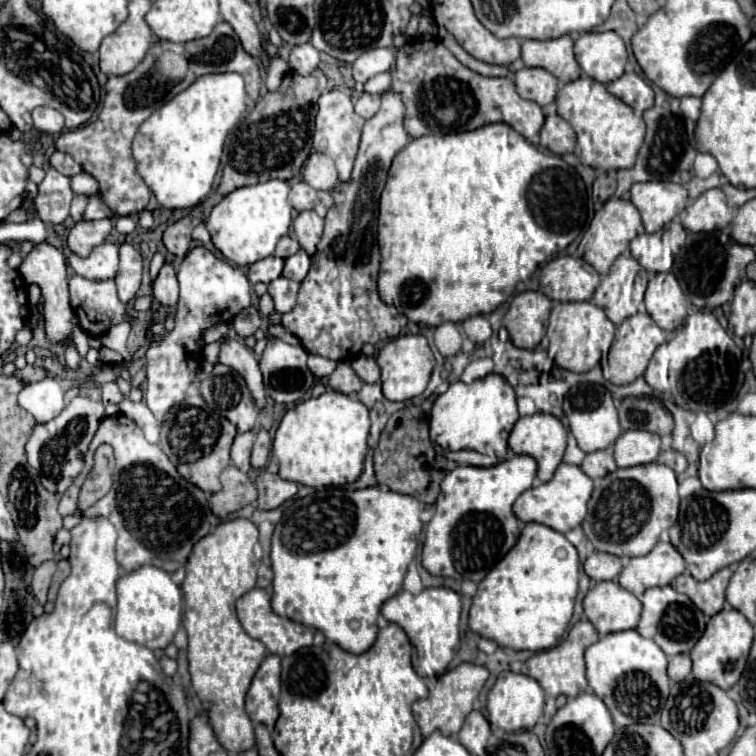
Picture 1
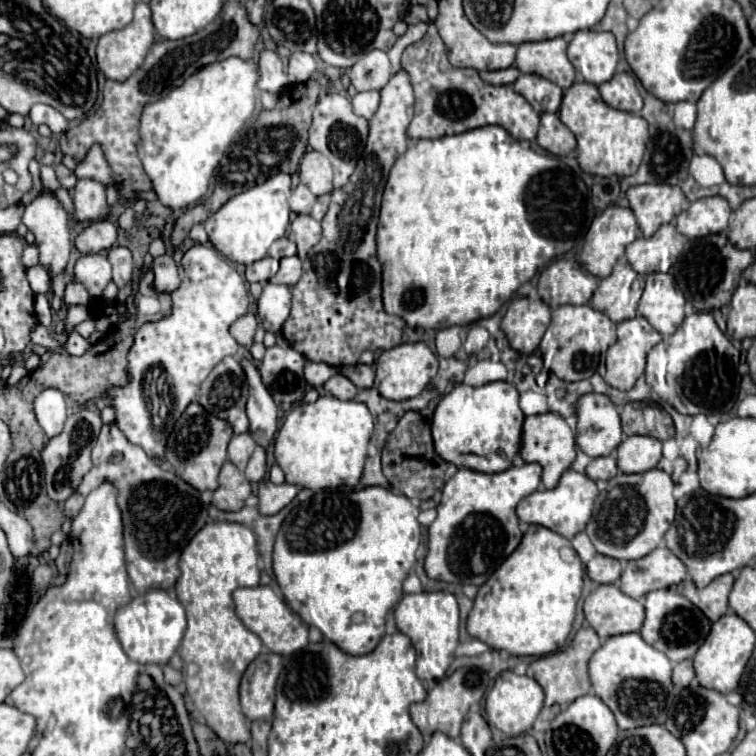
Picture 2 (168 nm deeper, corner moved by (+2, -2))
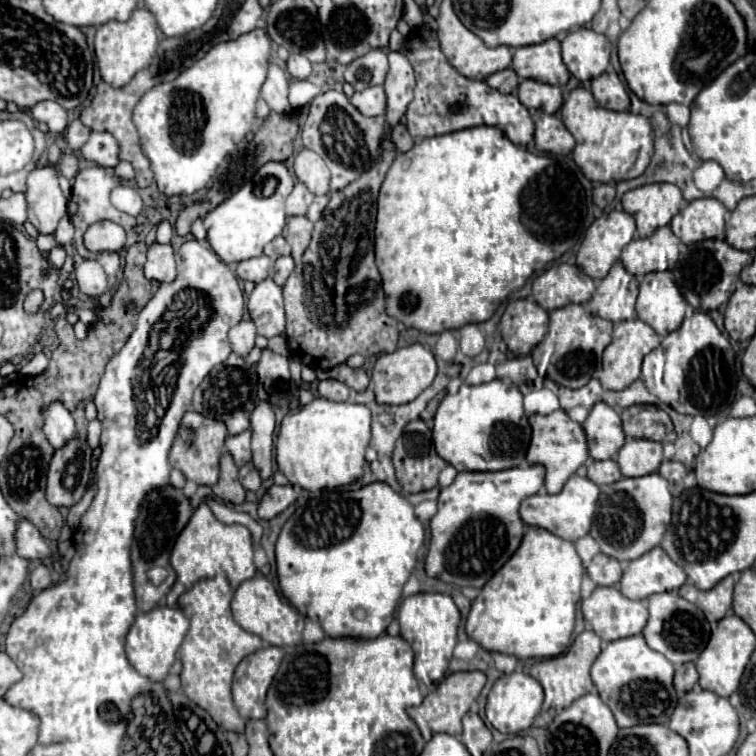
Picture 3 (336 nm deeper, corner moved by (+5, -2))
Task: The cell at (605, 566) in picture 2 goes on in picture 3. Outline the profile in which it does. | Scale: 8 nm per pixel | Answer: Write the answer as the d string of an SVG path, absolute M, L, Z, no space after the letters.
M599 553L587 565L587 575L597 585L615 585L621 579L621 563L617 559L611 559L611 557Z

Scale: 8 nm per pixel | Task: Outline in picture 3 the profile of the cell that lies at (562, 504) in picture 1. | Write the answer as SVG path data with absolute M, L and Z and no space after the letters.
M571 475L559 493L555 493L555 495L537 493L537 495L523 499L519 515L527 525L537 525L537 527L543 527L543 529L555 533L561 539L577 541L579 537L587 535L591 529L597 497L599 497L599 487L595 483L591 483L587 477Z

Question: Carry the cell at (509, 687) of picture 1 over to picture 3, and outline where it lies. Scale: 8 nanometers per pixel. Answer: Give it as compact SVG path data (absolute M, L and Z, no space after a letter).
M517 671L509 675L501 675L493 683L487 695L487 719L501 733L509 733L509 735L523 733L531 727L533 719L539 715L541 703L543 703L543 687L535 679L531 679L531 675Z

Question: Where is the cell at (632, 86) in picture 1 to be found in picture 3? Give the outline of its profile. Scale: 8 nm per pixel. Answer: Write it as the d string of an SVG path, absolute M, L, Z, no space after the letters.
M607 71L591 81L591 93L601 107L611 111L627 111L631 105L629 93L615 71Z

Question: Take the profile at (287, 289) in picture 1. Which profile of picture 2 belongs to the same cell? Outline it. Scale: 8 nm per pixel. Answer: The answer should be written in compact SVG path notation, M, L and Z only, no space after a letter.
M266 283L262 295L258 297L258 317L262 319L262 327L270 333L278 333L284 321L290 315L290 287L278 283Z

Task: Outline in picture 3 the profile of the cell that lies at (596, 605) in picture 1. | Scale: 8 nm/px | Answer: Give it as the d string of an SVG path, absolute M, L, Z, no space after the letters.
M597 587L583 603L585 621L603 641L639 635L647 623L647 607L621 595L617 587Z

